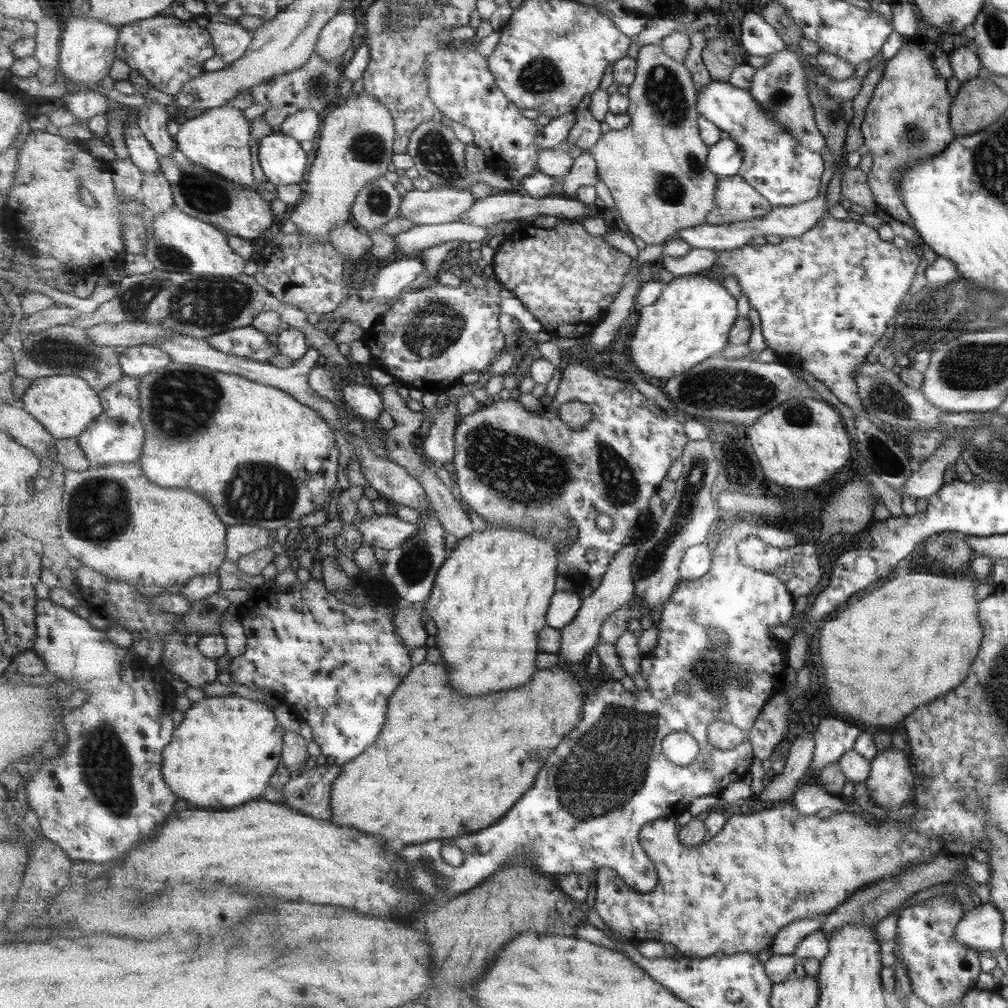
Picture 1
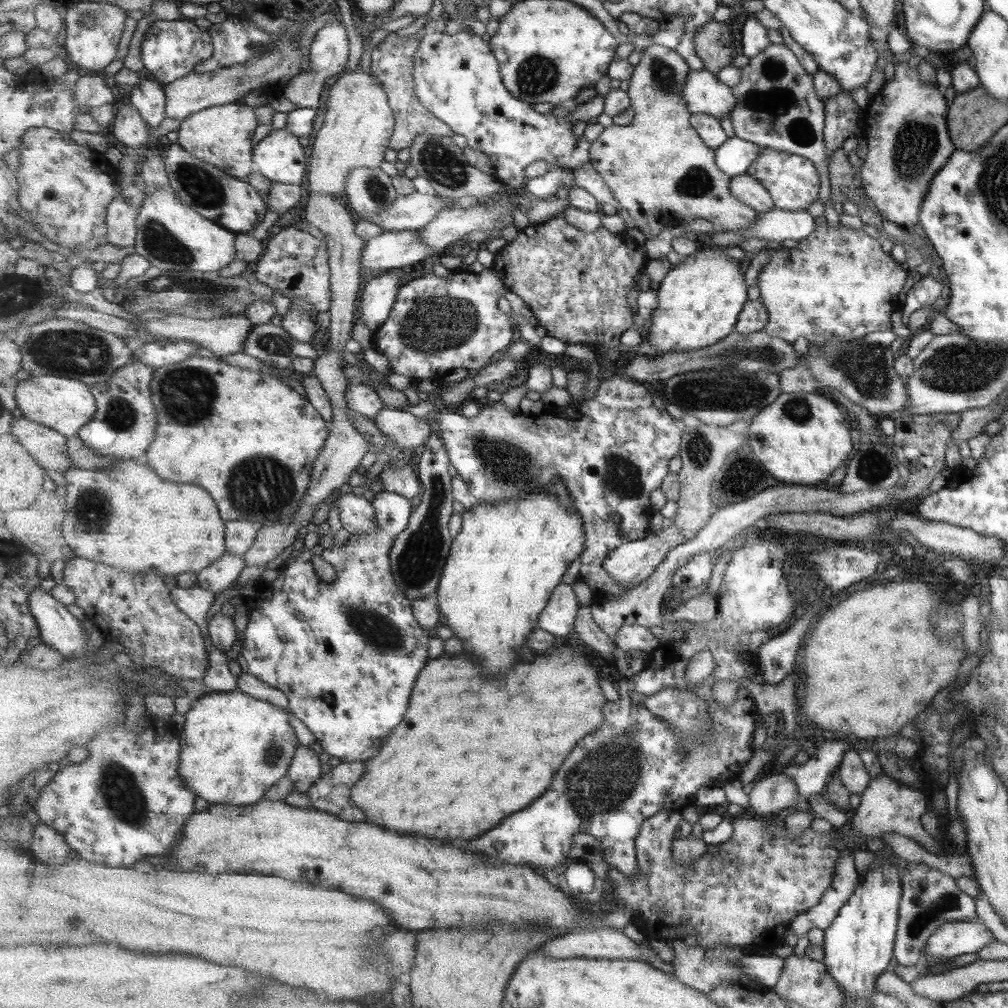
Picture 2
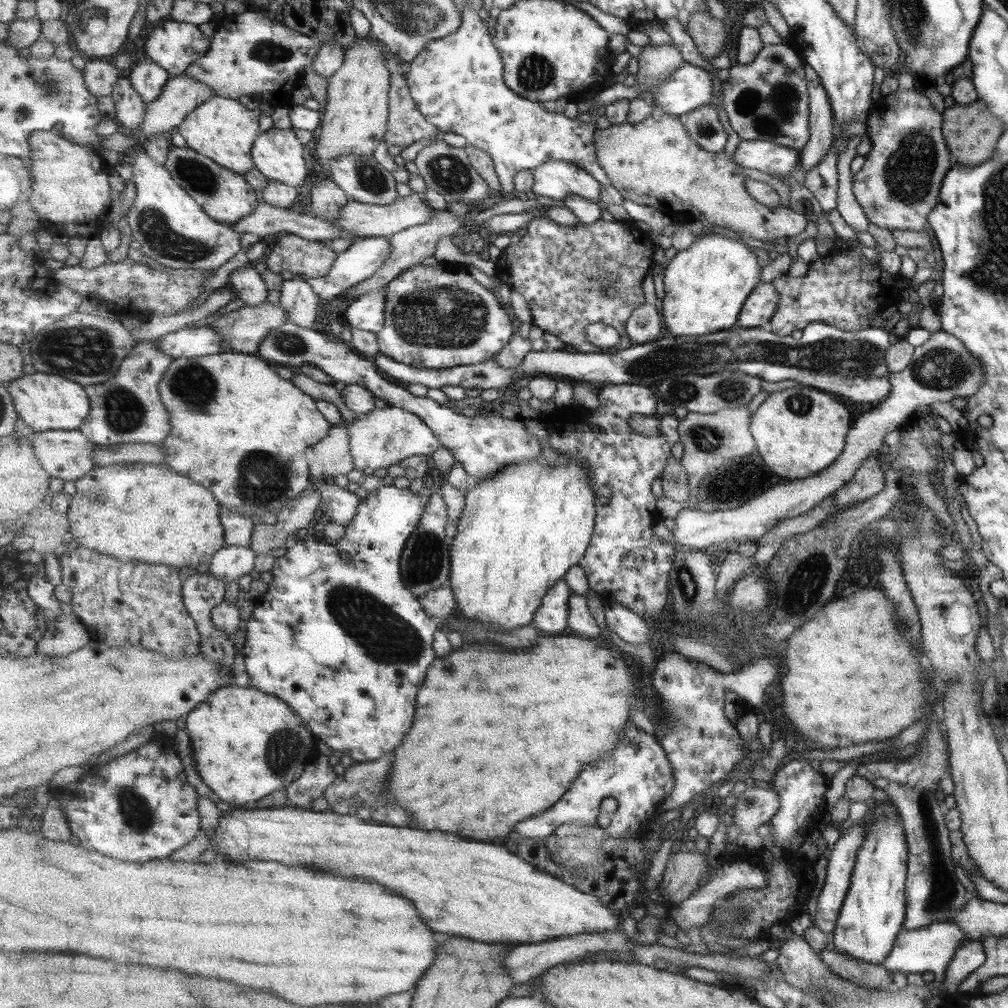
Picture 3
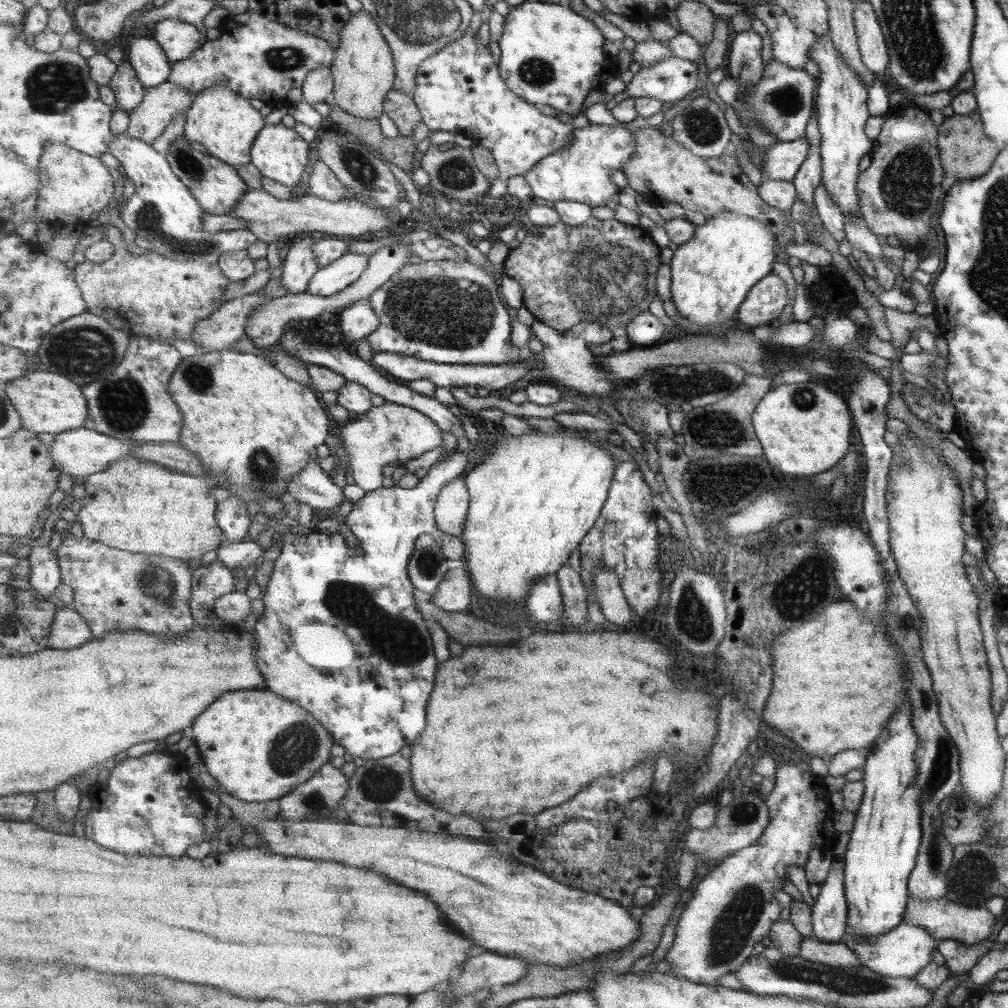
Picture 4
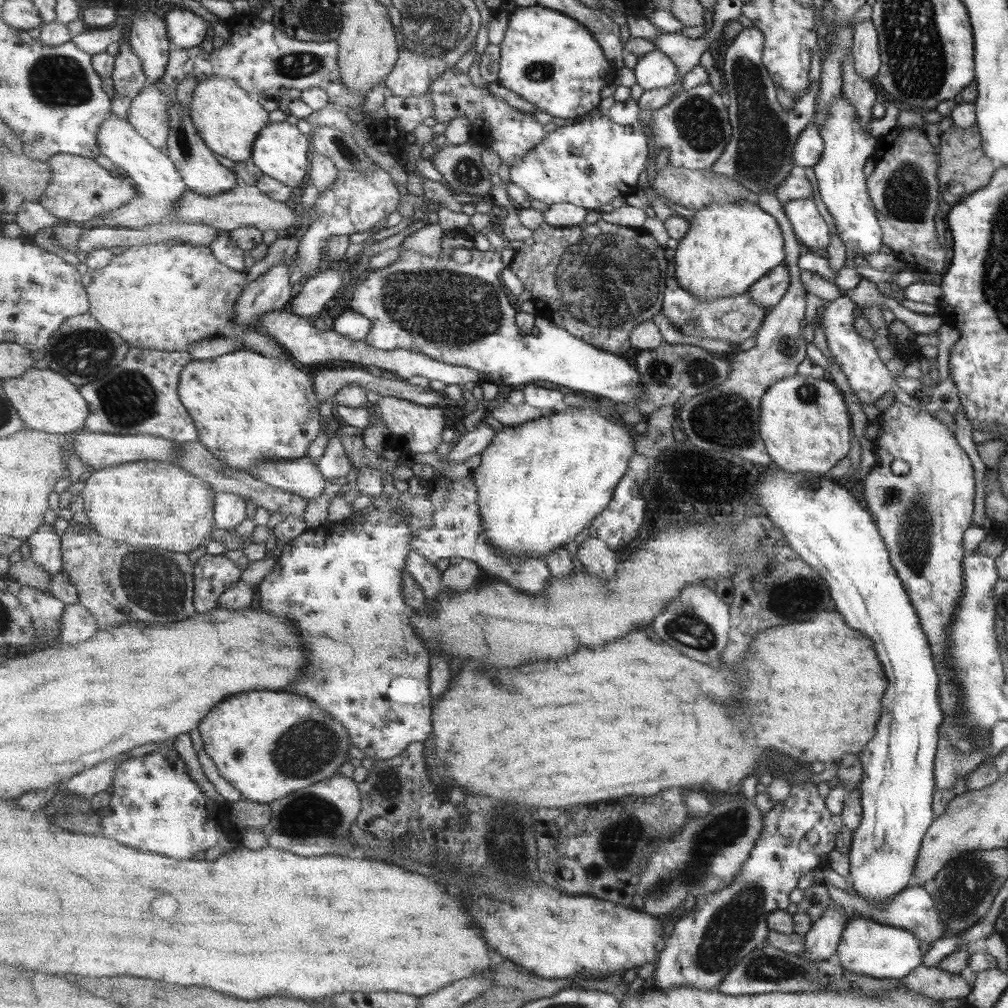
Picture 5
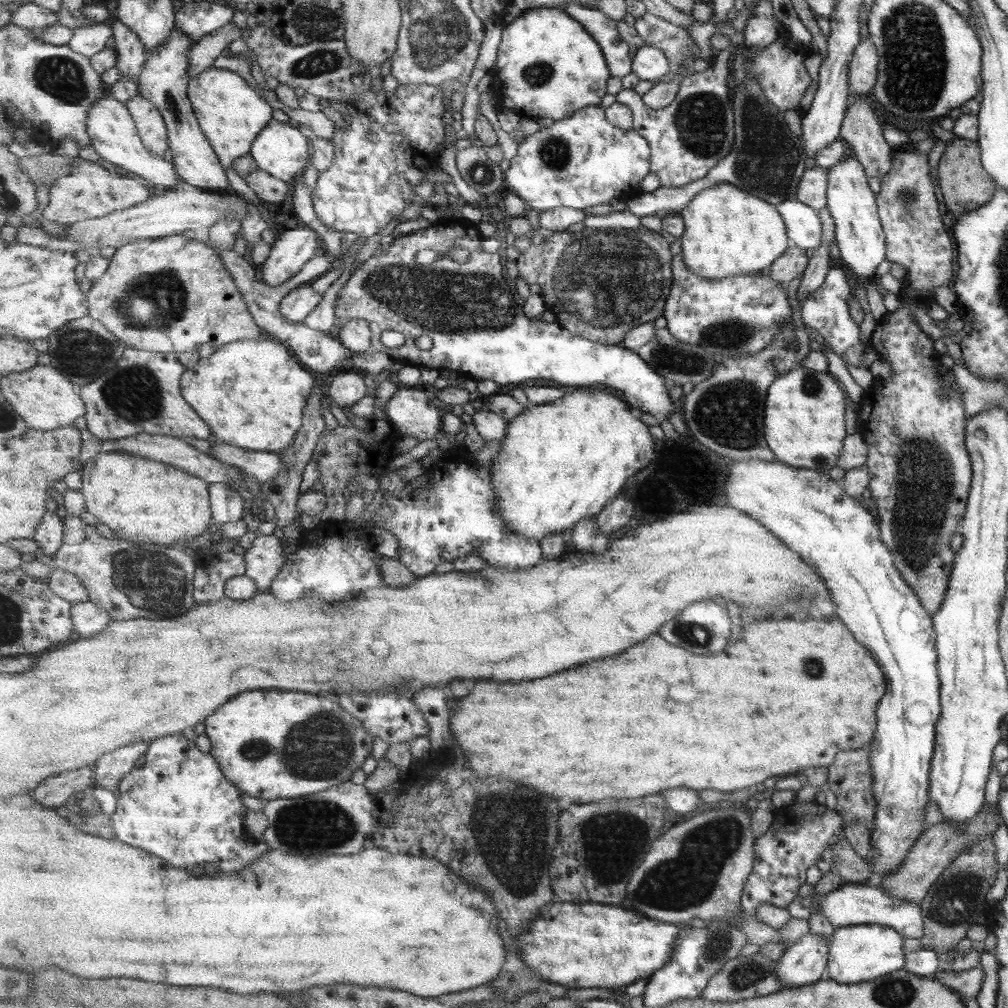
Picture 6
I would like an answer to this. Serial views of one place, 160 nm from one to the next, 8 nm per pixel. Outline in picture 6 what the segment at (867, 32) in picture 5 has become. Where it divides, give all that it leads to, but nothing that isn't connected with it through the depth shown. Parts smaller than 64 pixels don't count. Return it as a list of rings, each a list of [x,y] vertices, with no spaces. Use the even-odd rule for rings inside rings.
[[[869,37],[860,40],[847,66],[848,85],[851,94],[863,95],[871,90],[876,81],[877,51]]]

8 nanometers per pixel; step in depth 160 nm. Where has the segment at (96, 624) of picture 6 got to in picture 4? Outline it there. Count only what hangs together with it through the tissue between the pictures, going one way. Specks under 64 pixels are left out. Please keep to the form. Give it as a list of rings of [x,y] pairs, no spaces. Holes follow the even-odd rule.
[[[74,606],[58,610],[52,626],[48,646],[57,650],[71,650],[93,640],[92,630]]]

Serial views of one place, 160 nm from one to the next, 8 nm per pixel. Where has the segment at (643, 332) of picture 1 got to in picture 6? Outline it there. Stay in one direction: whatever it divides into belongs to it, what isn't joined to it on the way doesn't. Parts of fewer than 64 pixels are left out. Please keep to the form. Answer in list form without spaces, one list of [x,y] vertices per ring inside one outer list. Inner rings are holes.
[[[732,184],[706,188],[679,215],[686,222],[681,252],[688,269],[703,279],[767,273],[791,244],[785,219],[777,206]]]

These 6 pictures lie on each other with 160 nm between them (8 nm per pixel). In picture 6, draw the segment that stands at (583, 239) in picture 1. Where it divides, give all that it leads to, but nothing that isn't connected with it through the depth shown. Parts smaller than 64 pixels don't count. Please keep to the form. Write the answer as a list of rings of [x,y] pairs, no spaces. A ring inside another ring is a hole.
[[[643,225],[638,229],[631,230],[618,228],[592,229],[585,226],[582,231],[576,232],[575,234],[568,231],[553,233],[551,236],[543,238],[543,241],[539,245],[529,245],[525,252],[516,260],[516,264],[519,272],[518,277],[523,279],[528,286],[532,284],[540,286],[545,304],[548,310],[554,314],[555,322],[566,327],[573,334],[591,339],[593,342],[607,345],[622,345],[626,340],[627,333],[630,333],[634,328],[645,323],[651,323],[657,320],[657,318],[664,316],[666,303],[670,297],[674,282],[673,261],[674,255],[671,254],[671,244],[660,233],[649,230]]]

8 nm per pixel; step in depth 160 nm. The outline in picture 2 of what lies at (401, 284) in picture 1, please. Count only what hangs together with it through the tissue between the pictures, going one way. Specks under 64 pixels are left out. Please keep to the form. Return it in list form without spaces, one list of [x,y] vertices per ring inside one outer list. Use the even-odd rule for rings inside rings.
[[[387,271],[368,278],[361,294],[361,317],[373,332],[381,328],[394,311],[397,295],[401,291],[403,272]]]

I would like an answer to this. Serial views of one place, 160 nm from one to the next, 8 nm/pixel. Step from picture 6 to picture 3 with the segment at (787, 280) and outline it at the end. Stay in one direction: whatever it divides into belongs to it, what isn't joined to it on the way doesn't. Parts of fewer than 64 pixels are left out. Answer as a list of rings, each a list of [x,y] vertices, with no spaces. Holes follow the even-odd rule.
[[[761,282],[750,294],[740,314],[737,326],[745,328],[769,327],[769,322],[779,306],[779,301],[780,298],[773,282]]]

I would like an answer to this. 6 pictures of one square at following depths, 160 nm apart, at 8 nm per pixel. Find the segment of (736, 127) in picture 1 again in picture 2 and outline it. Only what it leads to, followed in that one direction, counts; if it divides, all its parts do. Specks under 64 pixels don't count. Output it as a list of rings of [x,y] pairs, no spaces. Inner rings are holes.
[[[708,69],[691,71],[684,95],[693,114],[710,114],[719,120],[732,118],[738,98],[734,87],[719,82]],[[765,146],[761,147],[760,155],[750,164],[746,174],[756,178],[771,193],[777,208],[786,211],[803,210],[815,202],[819,192],[817,170],[813,165],[802,156]]]

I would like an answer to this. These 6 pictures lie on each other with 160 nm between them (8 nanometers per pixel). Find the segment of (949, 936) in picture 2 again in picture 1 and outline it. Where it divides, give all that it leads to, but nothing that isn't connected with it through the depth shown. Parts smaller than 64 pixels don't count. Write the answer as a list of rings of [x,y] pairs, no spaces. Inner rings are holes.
[[[989,902],[977,903],[963,914],[962,920],[954,930],[954,937],[965,943],[968,948],[996,953],[1002,945],[1003,929],[1004,920],[996,906]]]

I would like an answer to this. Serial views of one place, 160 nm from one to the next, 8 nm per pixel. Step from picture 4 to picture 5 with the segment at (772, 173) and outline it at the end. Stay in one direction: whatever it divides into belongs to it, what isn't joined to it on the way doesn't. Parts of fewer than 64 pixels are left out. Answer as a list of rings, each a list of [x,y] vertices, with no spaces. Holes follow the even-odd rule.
[[[813,118],[806,124],[806,128],[799,132],[795,146],[791,151],[791,162],[793,167],[812,167],[820,157],[823,149],[823,142],[817,130],[816,122]]]

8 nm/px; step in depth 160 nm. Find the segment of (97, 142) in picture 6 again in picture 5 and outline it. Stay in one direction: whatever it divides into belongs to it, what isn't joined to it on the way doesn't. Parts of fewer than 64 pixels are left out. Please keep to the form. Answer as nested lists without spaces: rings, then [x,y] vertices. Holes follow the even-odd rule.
[[[112,114],[102,124],[99,131],[101,154],[109,158],[116,166],[124,169],[138,190],[138,195],[125,206],[109,212],[104,221],[97,226],[141,229],[148,224],[157,224],[170,216],[170,210],[180,202],[190,190],[183,175],[175,166],[174,159],[152,146],[128,120],[119,119]]]

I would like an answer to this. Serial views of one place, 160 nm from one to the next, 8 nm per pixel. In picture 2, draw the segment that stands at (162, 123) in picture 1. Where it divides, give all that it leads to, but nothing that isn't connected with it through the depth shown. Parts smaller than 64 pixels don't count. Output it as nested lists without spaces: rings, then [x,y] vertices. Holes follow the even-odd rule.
[[[145,74],[130,93],[130,103],[142,114],[142,118],[155,130],[168,116],[168,100],[165,86]]]

